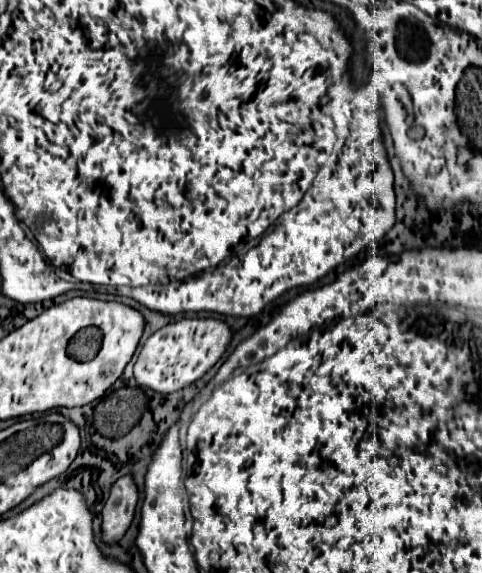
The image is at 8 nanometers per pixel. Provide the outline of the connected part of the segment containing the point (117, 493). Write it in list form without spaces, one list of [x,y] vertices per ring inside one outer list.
[[[130,475],[120,477],[110,491],[108,501],[102,509],[102,543],[114,545],[134,519],[134,509],[138,503],[138,489]]]

